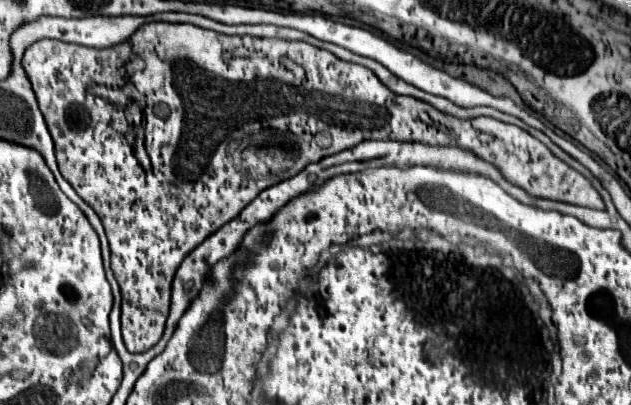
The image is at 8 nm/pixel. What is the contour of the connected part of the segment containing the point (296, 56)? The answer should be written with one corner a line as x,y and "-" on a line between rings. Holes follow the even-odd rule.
151,22
141,26
127,42
103,50
59,40
39,40
25,50
23,68
33,84
39,108
55,142
55,158
61,176
75,188
75,192
79,192
79,196
83,196
83,200
87,200
87,204
91,204
91,208
95,208
109,238
111,270
123,296
121,332
129,352
145,352
161,340
169,312
171,280
183,258
197,244
233,220
263,188
273,186
279,180
287,180
299,174
307,164
353,148
363,140
403,140
431,146
457,146
497,166
505,180
511,180
511,184
523,188
529,196
595,210
605,208
601,196
585,176
553,156
545,144
525,130
485,116
459,120
417,98
397,96
381,84
369,68
343,62
331,52
309,46
307,42
227,36
193,24
-
133,56
139,56
145,62
145,68
129,78
147,98
145,110
135,104
129,104
125,110
117,110
107,100
89,92
89,86
93,84
121,88
127,80
125,66
-
289,64
301,66
305,76
299,80
-
131,120
145,120
145,150
151,160
151,170
141,168
133,154
133,140
127,136
-
255,126
279,126
281,132
289,132
293,136
291,148
299,150
301,158
295,160
289,172
275,174
275,178
273,174
261,174
261,186
247,186
243,172
233,166
225,148
229,136
247,136
255,132

